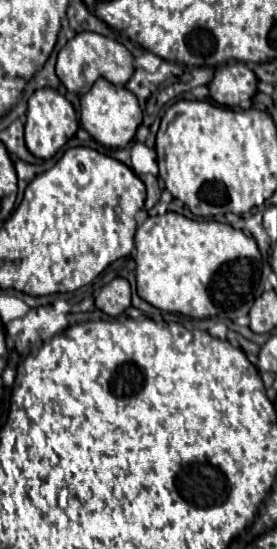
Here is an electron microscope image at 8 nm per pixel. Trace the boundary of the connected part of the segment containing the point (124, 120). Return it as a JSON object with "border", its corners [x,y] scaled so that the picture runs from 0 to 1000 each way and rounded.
{"border":[[[354,142],[289,182],[289,226],[368,266],[455,270],[462,259],[484,251],[491,233],[513,226],[513,200],[469,164],[455,164],[448,157],[412,157],[375,142]]]}

